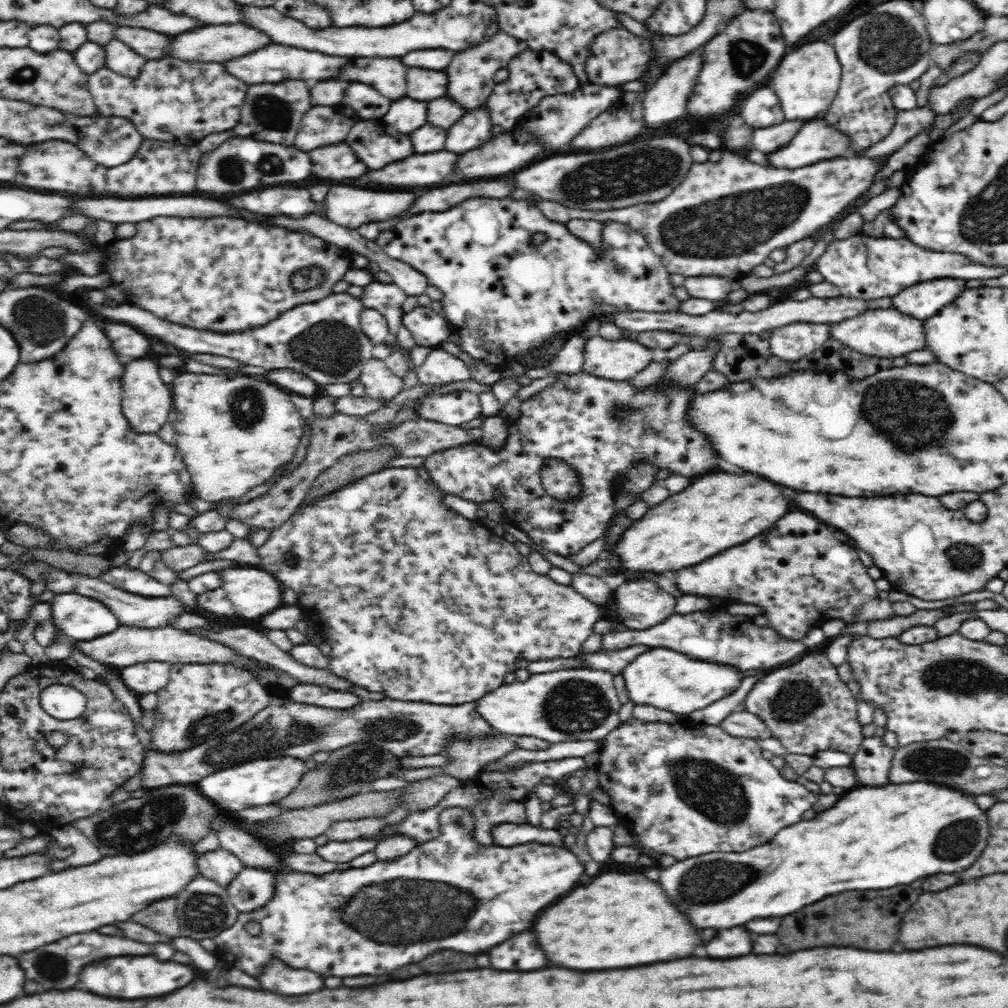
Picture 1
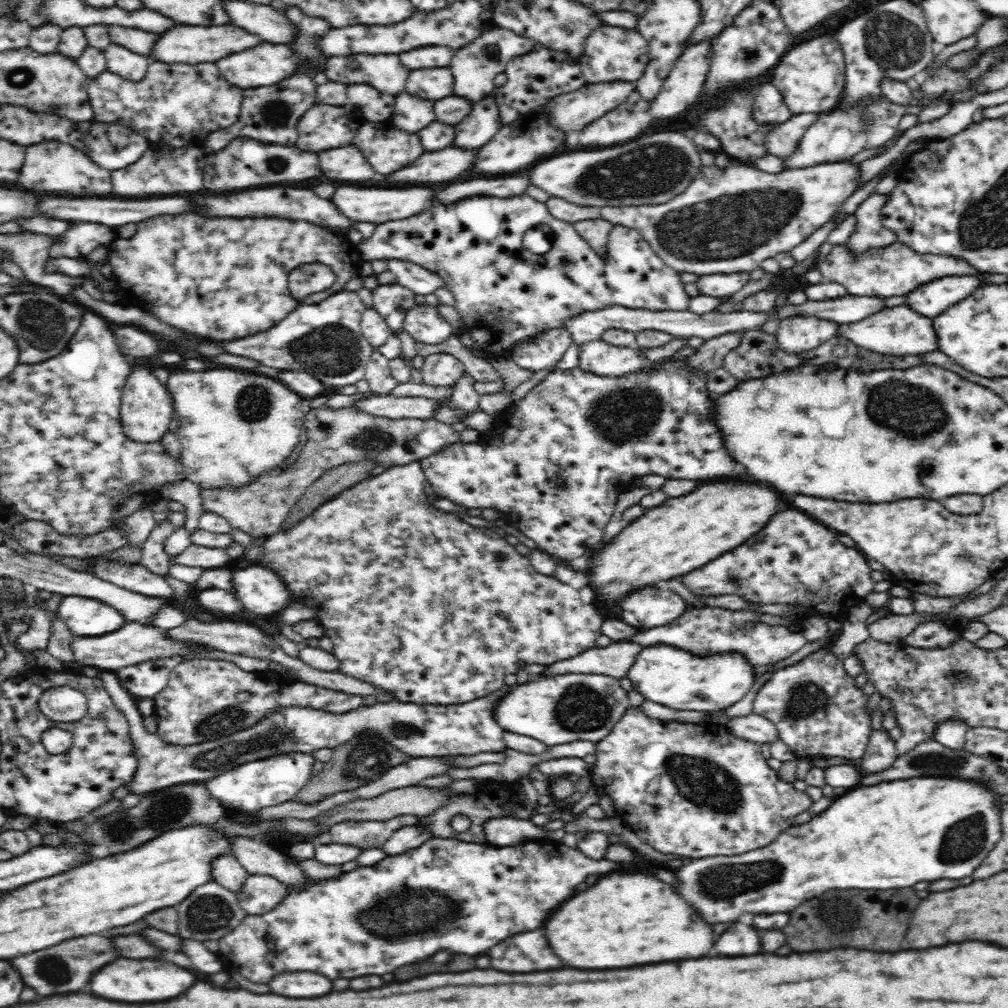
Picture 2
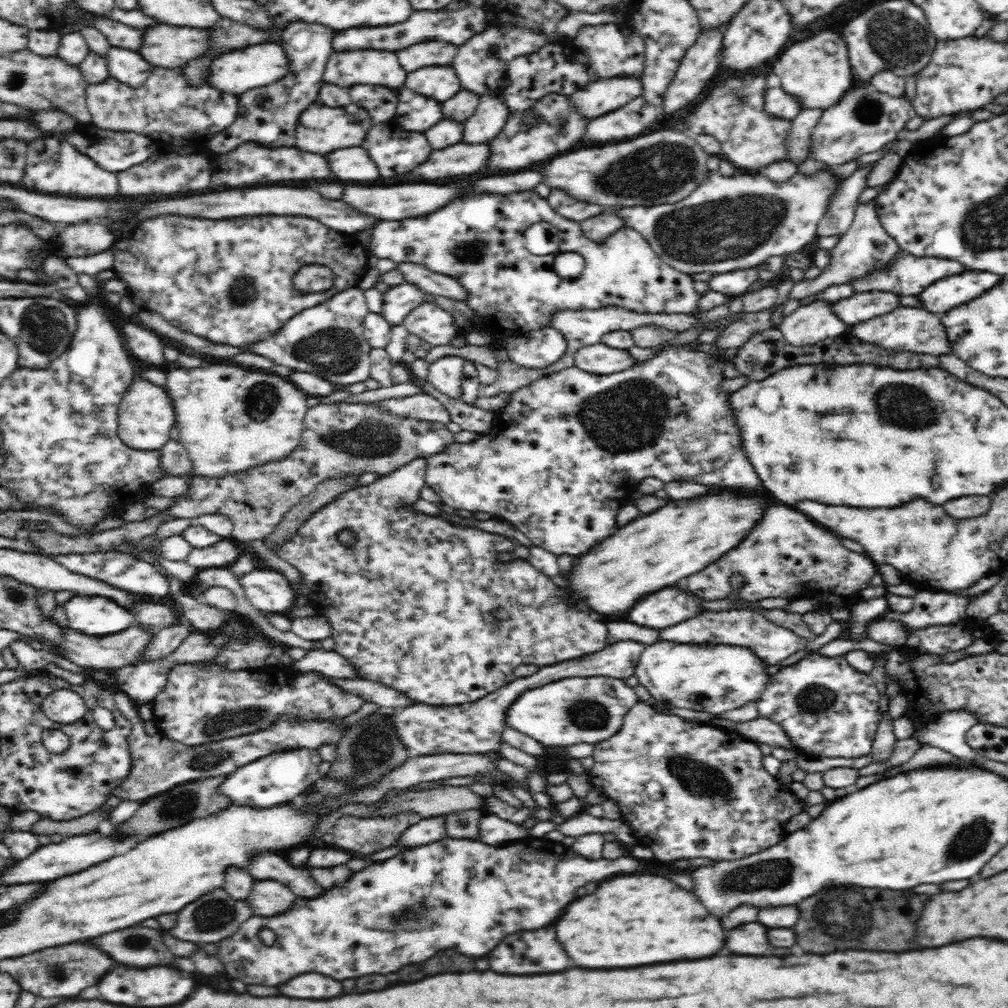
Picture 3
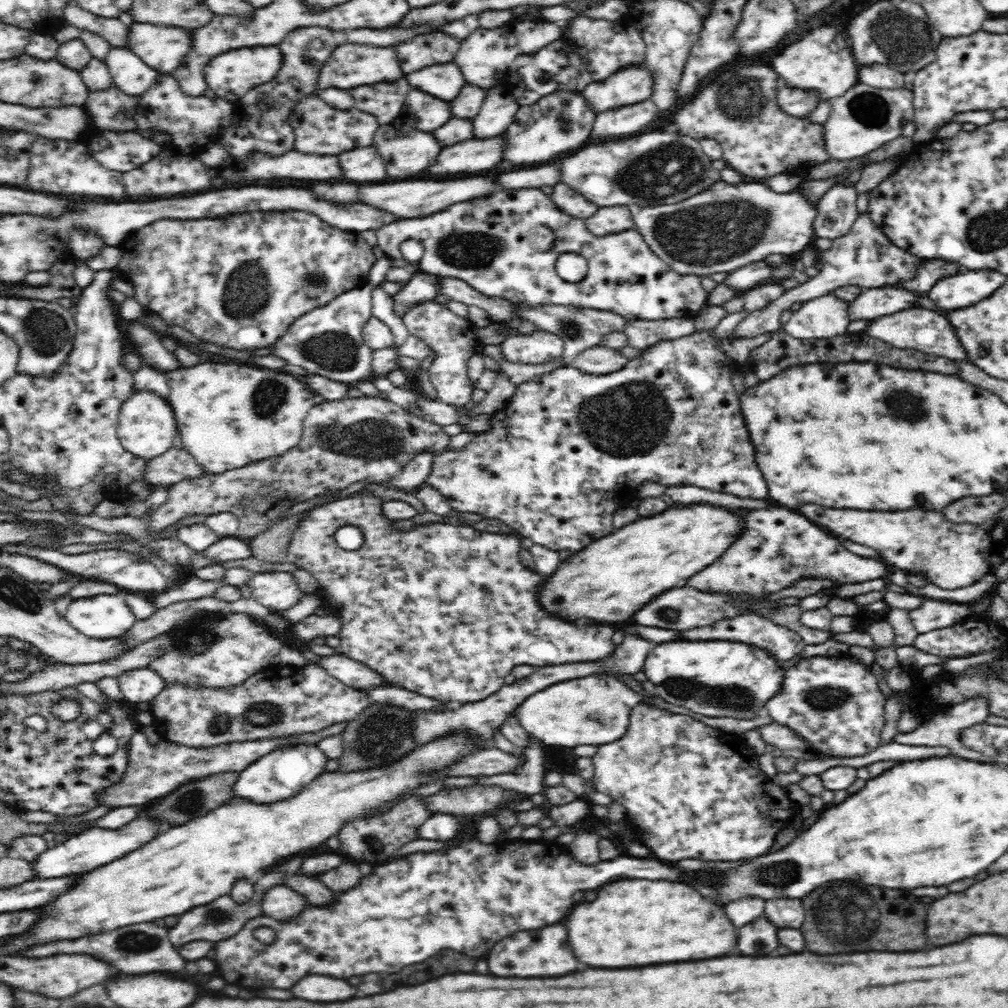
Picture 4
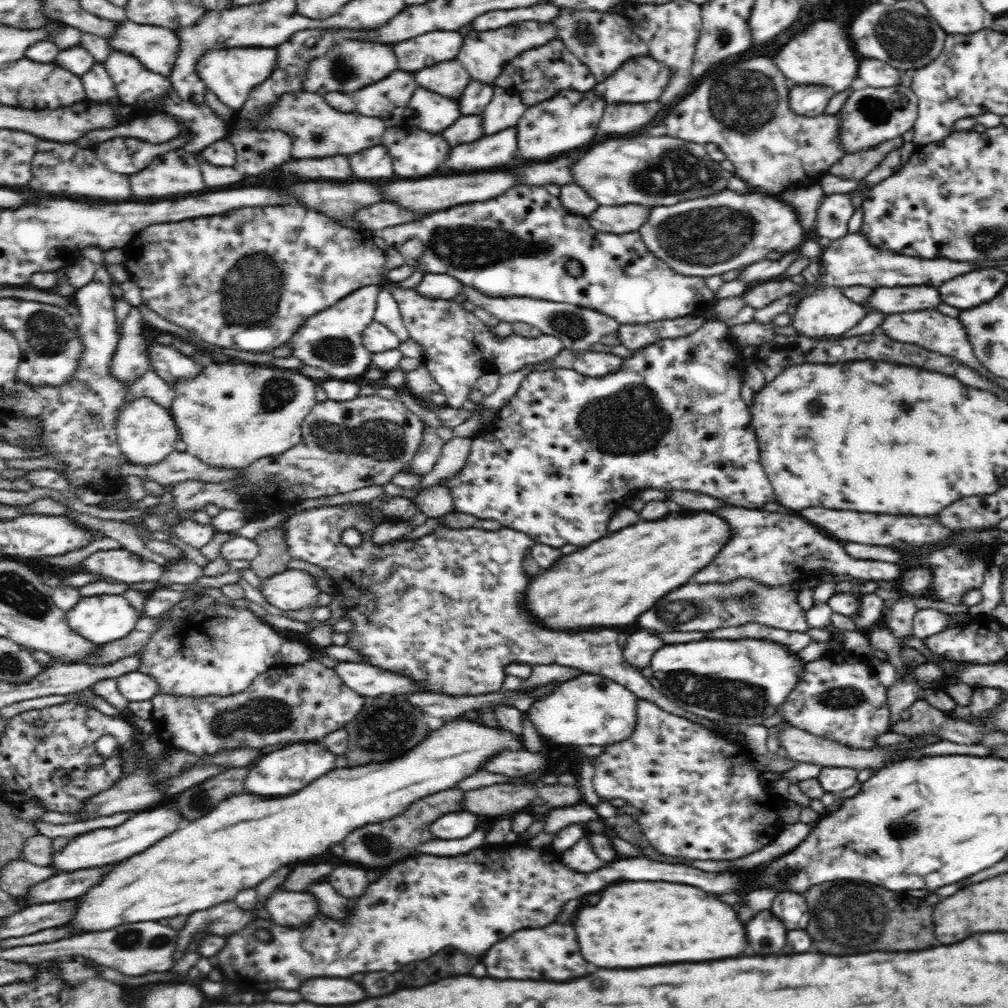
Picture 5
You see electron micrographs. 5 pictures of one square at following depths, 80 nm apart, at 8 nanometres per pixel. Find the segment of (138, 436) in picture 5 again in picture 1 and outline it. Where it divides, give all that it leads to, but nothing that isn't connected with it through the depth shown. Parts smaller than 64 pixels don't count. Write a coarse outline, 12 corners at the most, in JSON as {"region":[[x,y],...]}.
{"region":[[148,358],[126,364],[122,413],[135,434],[155,436],[173,406]]}

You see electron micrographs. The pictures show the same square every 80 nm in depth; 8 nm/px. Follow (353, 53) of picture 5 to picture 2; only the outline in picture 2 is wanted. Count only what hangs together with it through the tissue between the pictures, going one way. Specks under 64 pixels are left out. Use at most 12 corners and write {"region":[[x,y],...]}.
{"region":[[398,54],[332,56],[332,82],[400,94],[408,78]]}

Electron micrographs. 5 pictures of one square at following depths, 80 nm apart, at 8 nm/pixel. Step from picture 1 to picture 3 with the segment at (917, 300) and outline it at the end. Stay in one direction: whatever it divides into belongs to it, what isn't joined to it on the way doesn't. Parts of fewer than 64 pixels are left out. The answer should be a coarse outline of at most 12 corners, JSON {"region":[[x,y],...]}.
{"region":[[992,272],[934,281],[919,295],[942,315],[980,298],[1002,282]]}

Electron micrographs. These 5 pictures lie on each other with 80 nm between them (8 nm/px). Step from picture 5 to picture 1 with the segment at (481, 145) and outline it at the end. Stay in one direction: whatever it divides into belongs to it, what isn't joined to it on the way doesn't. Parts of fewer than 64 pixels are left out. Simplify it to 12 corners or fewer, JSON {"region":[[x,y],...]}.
{"region":[[416,154],[364,178],[386,186],[428,186],[450,178],[458,154]]}

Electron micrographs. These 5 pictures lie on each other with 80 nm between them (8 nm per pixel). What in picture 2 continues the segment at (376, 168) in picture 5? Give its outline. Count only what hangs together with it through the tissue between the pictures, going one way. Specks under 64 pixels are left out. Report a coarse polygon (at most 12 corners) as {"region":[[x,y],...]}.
{"region":[[356,146],[318,152],[320,168],[336,180],[376,180]]}

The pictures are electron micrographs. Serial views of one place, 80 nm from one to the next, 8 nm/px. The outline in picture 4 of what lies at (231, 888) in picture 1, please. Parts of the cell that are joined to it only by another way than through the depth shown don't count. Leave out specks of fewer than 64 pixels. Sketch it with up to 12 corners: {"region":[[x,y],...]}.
{"region":[[286,885],[270,887],[263,914],[291,921],[310,906]]}

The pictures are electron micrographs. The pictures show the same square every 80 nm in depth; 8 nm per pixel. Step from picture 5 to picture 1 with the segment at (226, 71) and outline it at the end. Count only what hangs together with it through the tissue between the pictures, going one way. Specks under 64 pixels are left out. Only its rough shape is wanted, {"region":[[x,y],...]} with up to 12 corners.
{"region":[[270,44],[226,62],[239,81],[330,80],[348,60]]}

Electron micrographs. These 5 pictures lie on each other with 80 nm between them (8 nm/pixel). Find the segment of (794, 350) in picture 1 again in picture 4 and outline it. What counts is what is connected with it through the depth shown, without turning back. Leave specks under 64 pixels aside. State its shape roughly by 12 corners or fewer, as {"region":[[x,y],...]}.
{"region":[[832,292],[793,308],[794,338],[846,335],[850,303]]}

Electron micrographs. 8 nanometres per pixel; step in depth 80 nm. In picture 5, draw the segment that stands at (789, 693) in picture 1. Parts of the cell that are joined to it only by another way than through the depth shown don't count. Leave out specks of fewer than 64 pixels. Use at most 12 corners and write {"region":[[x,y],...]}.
{"region":[[841,648],[805,664],[779,706],[794,727],[872,748],[887,688]]}

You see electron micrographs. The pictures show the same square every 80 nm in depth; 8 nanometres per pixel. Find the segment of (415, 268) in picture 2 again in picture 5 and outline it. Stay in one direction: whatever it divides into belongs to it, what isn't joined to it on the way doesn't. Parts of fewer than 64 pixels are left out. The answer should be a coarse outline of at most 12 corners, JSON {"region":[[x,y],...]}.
{"region":[[527,297],[466,301],[502,322],[524,322],[584,350],[621,326],[605,314]]}

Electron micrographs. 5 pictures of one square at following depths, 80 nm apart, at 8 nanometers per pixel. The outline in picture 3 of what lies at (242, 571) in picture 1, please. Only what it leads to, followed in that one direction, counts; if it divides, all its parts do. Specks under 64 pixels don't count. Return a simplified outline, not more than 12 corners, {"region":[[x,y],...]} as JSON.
{"region":[[255,569],[239,581],[248,602],[285,614],[298,596],[279,571]]}

